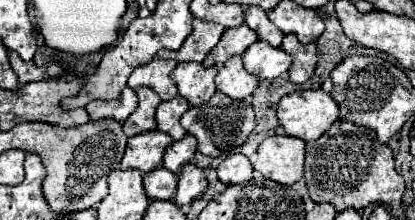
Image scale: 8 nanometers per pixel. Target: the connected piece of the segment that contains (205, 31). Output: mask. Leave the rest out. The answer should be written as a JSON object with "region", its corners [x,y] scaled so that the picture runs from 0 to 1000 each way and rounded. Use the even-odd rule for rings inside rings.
{"region":[[[465,82],[465,145],[451,164],[441,209],[422,236],[383,227],[378,255],[417,264],[427,282],[489,282],[508,218],[528,191],[537,155],[537,118],[518,118],[518,100],[489,100],[484,82]]]}

